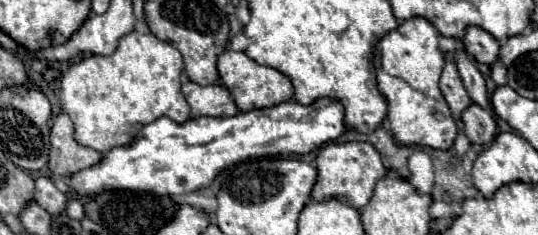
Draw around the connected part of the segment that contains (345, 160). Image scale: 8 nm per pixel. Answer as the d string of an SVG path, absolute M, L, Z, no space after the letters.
M329 142L327 146L321 148L315 164L317 164L319 176L311 192L313 200L323 202L323 200L339 198L353 208L363 208L373 196L373 188L377 180L381 180L387 174L381 154L369 142L347 142L347 144Z

